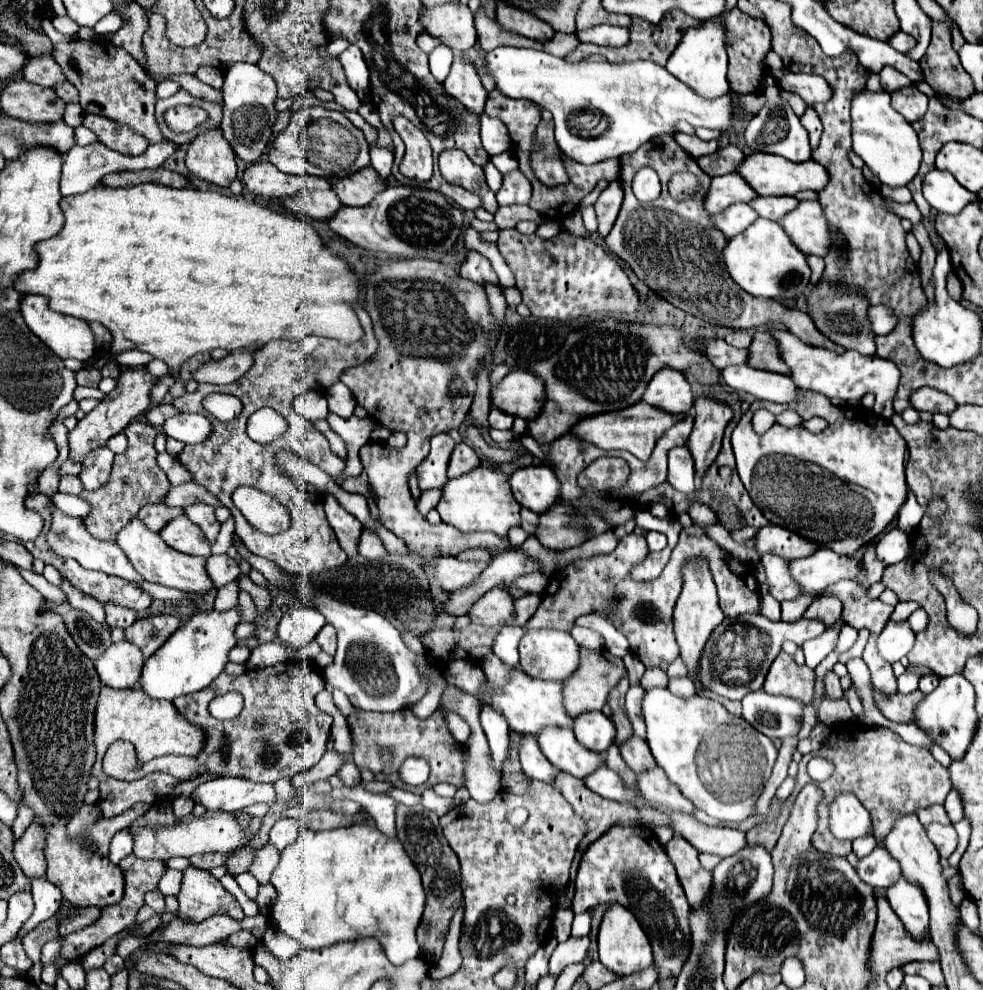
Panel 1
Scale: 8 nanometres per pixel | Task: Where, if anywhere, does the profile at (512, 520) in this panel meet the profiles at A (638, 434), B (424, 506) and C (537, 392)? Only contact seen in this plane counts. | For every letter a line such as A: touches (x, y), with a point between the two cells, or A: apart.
A: apart
B: touches (439, 498)
C: apart

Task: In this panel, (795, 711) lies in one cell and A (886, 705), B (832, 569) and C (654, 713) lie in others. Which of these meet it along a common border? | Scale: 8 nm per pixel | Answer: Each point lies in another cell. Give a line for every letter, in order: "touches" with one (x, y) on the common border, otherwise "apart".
A: apart
B: apart
C: touches (755, 728)

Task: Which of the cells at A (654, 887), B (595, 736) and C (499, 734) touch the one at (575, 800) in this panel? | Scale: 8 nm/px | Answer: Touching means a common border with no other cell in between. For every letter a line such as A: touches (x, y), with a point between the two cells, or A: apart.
A: touches (616, 826)
B: apart
C: apart

